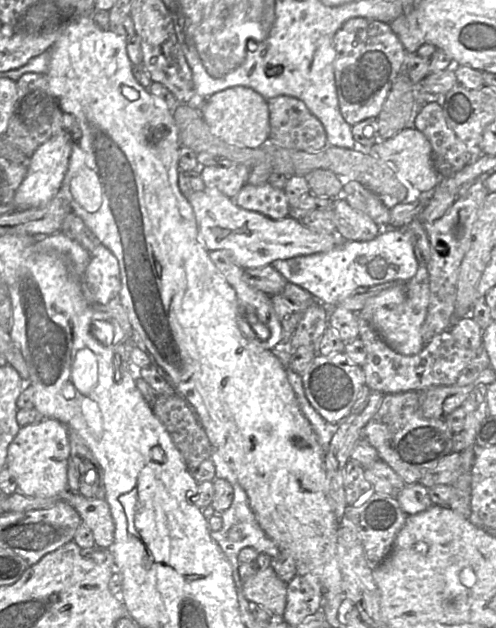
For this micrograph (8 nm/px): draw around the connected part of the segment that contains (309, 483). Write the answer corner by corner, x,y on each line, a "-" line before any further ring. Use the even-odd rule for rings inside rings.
83,16
72,21
49,51
51,51
51,59
46,76
50,92
58,109
63,115
70,115
73,118
80,132
80,138
77,141
72,141
71,144
69,165
61,191
69,201
71,212
81,218
100,243
117,258
122,283
118,300
128,313
135,335
144,342
156,365
170,377
177,393
192,407
211,446
219,451
245,490
250,507
263,531
277,544
280,551
289,552
295,560
296,574
316,576
321,585
322,595
330,589
338,589
342,579
337,555
339,521
334,513
329,495
329,482
325,470
326,452
319,444
310,422
299,408
295,393
287,379
286,369
277,357
277,350
271,351
256,346
242,334
239,328
238,315
244,310
241,309
235,290
211,260
209,251
204,247
193,208
179,189
178,162
181,144
173,111
164,107
158,99
154,98
149,89
144,88
135,79
132,70
133,64
127,54
127,39
115,34
110,29
99,28
94,22
93,16
-
123,86
129,86
138,91
139,99
127,99
122,93

